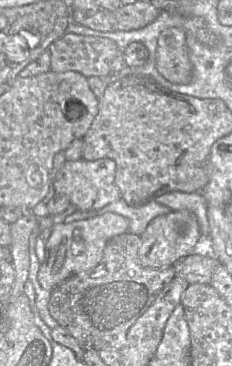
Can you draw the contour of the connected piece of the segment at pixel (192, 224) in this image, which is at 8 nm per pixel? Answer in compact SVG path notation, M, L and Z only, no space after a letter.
M180 210L180 211L171 211L168 214L164 214L164 215L160 215L156 218L154 218L147 226L147 228L145 229L145 231L140 235L141 238L141 245L139 247L138 250L138 258L139 261L141 263L142 266L144 266L145 268L154 268L154 269L161 269L161 268L165 268L165 267L169 267L169 266L175 266L181 259L183 259L184 257L190 255L192 252L194 252L194 250L197 248L207 248L207 244L204 244L204 239L209 239L208 238L203 238L201 231L200 231L200 226L197 220L197 217L194 213L192 213L191 211L188 210Z

